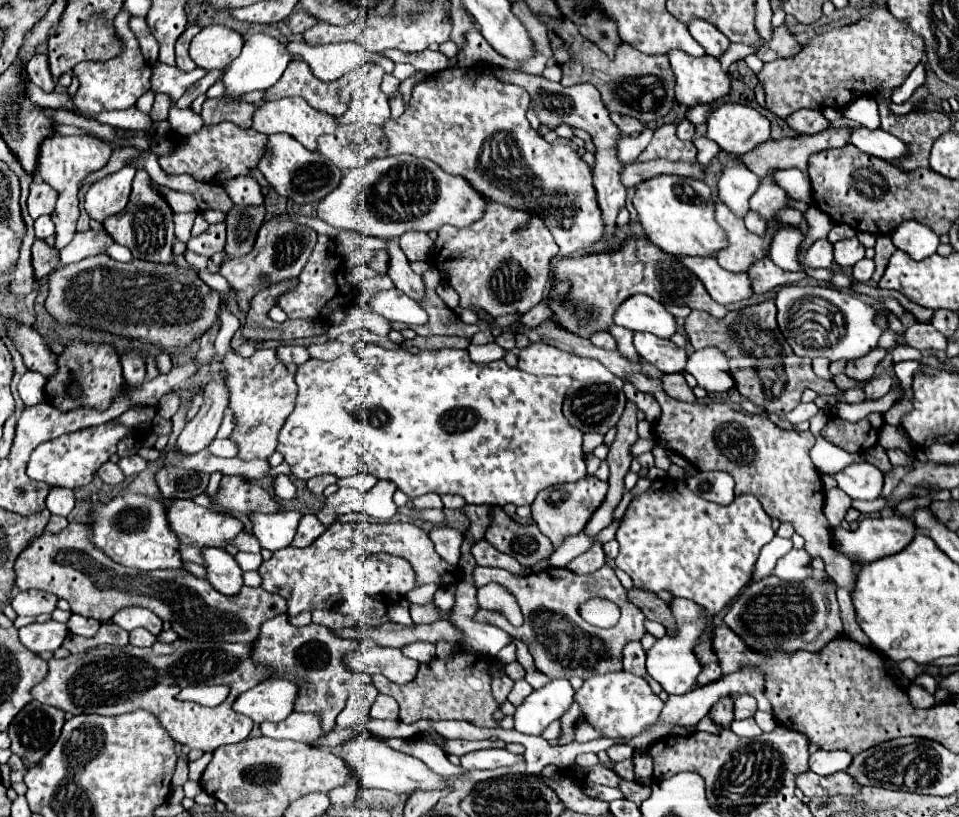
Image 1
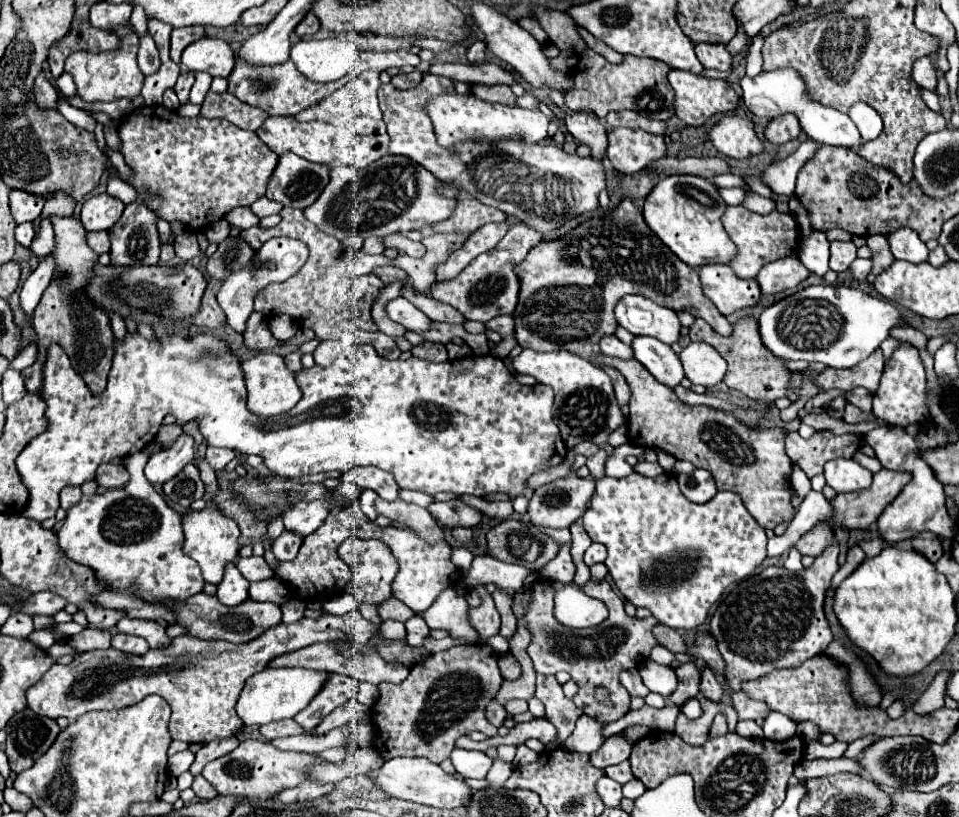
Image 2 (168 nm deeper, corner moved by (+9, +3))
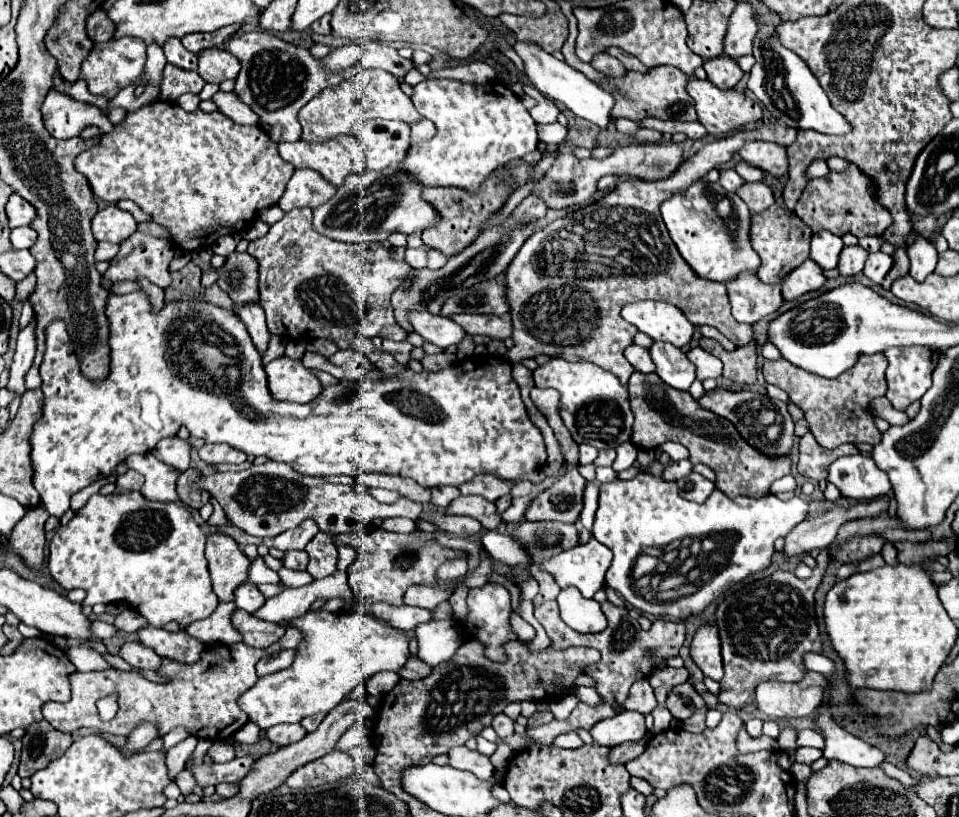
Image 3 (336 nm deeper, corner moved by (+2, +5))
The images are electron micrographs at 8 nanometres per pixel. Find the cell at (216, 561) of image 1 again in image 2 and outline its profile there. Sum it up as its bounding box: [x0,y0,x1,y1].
[217,563,249,607]

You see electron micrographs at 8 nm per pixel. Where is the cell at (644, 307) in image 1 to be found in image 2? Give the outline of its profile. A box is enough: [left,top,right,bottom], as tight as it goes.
[615,295,681,345]

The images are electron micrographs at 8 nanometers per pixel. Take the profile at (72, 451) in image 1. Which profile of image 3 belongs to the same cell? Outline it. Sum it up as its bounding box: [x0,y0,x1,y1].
[30,291,548,517]

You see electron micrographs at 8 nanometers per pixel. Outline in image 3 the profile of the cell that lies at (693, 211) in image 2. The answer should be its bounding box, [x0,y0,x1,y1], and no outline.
[660,179,760,283]

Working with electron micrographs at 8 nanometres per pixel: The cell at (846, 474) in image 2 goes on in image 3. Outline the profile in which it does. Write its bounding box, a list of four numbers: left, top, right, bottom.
[828,455,892,499]

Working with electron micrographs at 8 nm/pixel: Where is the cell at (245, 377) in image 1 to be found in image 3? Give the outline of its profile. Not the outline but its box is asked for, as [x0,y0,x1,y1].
[264,357,322,403]

